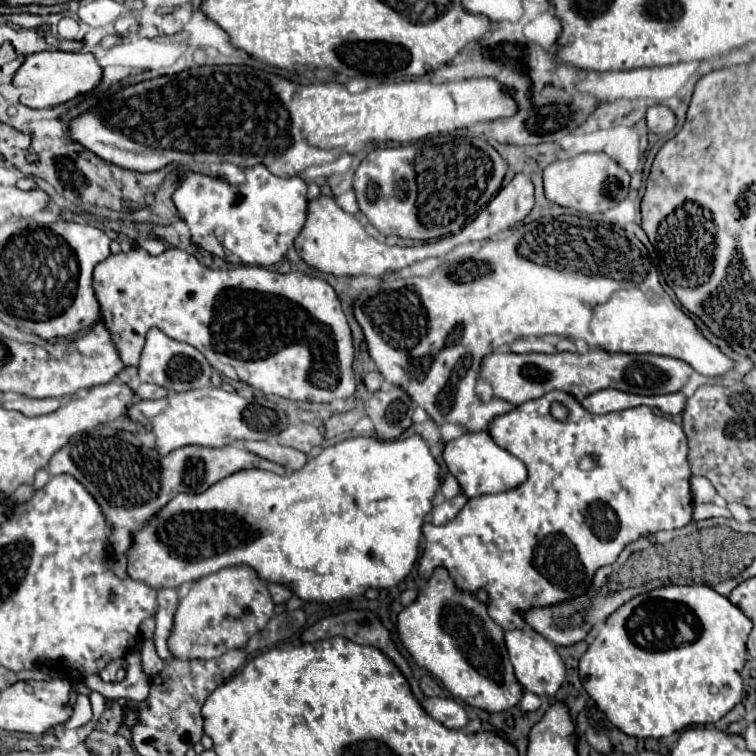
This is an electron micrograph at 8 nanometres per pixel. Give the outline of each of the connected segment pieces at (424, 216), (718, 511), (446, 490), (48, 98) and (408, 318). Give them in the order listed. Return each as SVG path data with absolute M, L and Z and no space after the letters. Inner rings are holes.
M434 136L408 146L378 146L360 162L354 174L354 192L360 212L384 236L434 240L460 232L498 194L508 166L504 158L482 138Z
M702 504L702 506L694 506L694 520L706 520L706 518L732 518L730 510L726 508L720 508L716 504Z
M446 474L446 476L442 478L440 492L442 492L442 494L444 494L444 498L448 500L448 498L454 498L454 496L458 496L462 490L460 490L460 484L458 484L458 480L456 480L452 474Z
M36 52L26 56L24 64L16 72L12 84L20 90L20 102L28 108L54 108L76 96L82 96L94 90L102 82L102 68L96 62L94 54L78 54L78 52Z
M510 238L492 240L468 258L442 264L428 278L382 282L364 290L356 300L354 314L364 330L368 352L374 358L380 374L390 384L406 390L412 402L422 406L438 426L460 424L468 432L482 432L488 430L492 418L514 408L500 398L492 398L484 404L476 396L474 388L482 360L500 346L524 336L558 334L572 340L582 338L588 342L588 346L598 346L608 352L664 354L688 362L702 376L720 376L734 368L736 362L728 358L716 344L712 344L698 330L694 320L664 292L658 272L648 274L642 284L626 284L612 278L590 278L570 270L538 266L522 258L516 248L518 242L510 242Z

